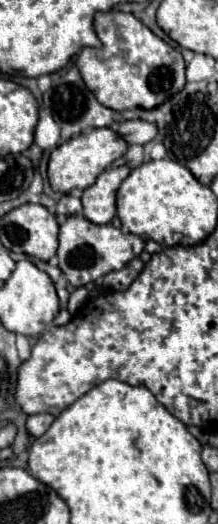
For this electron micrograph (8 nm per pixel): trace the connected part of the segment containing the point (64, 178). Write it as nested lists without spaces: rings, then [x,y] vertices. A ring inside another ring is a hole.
[[[94,128],[90,134],[80,134],[60,144],[48,162],[48,180],[56,192],[72,192],[74,188],[88,188],[96,182],[96,178],[118,158],[122,158],[128,150],[126,140],[114,132],[112,128]]]

